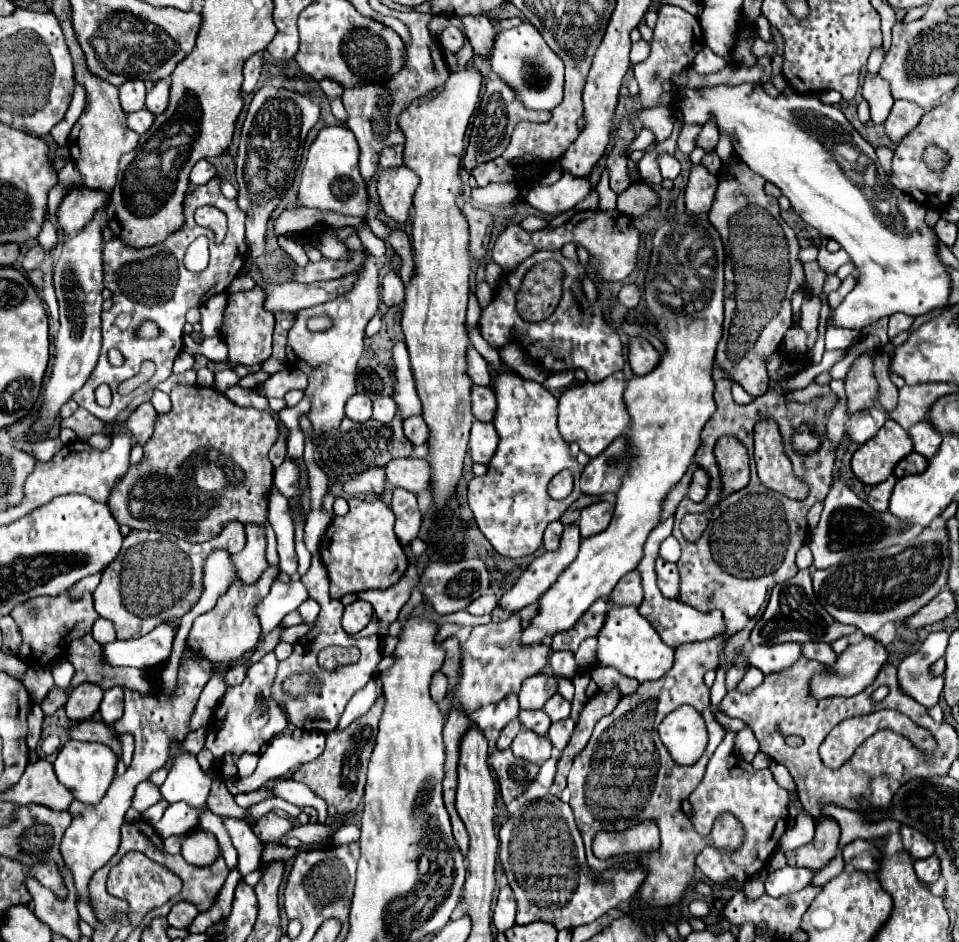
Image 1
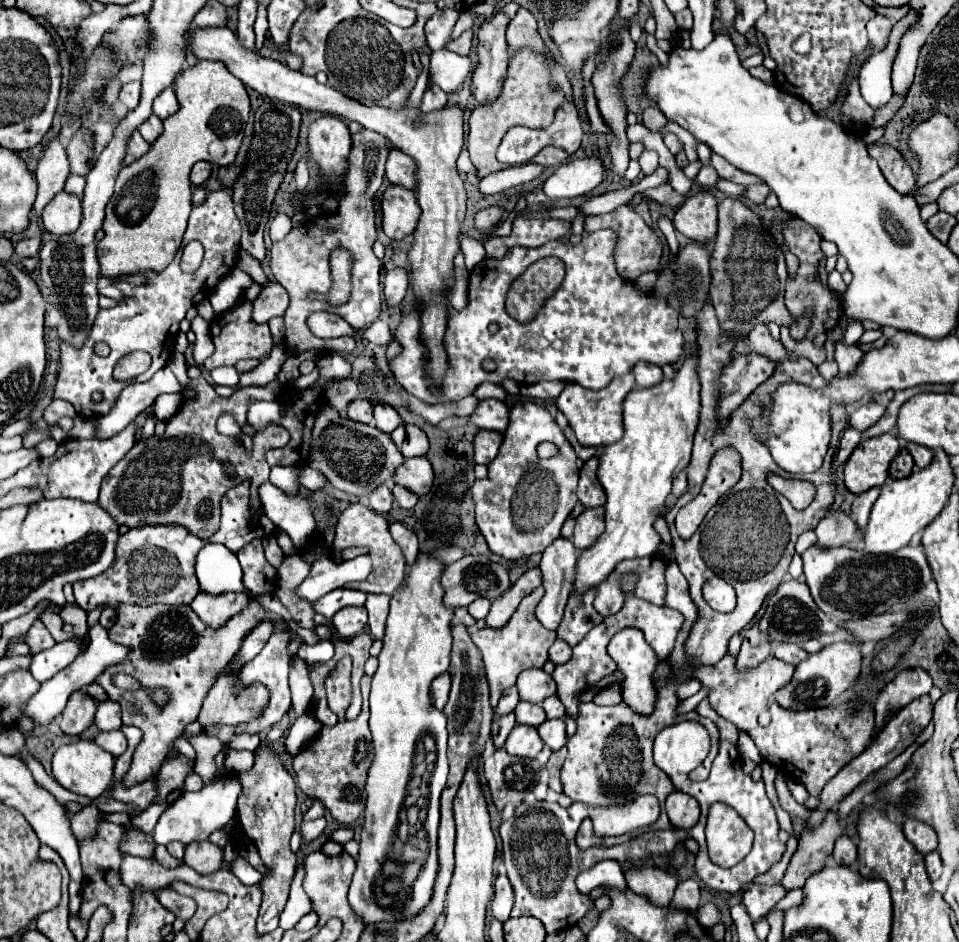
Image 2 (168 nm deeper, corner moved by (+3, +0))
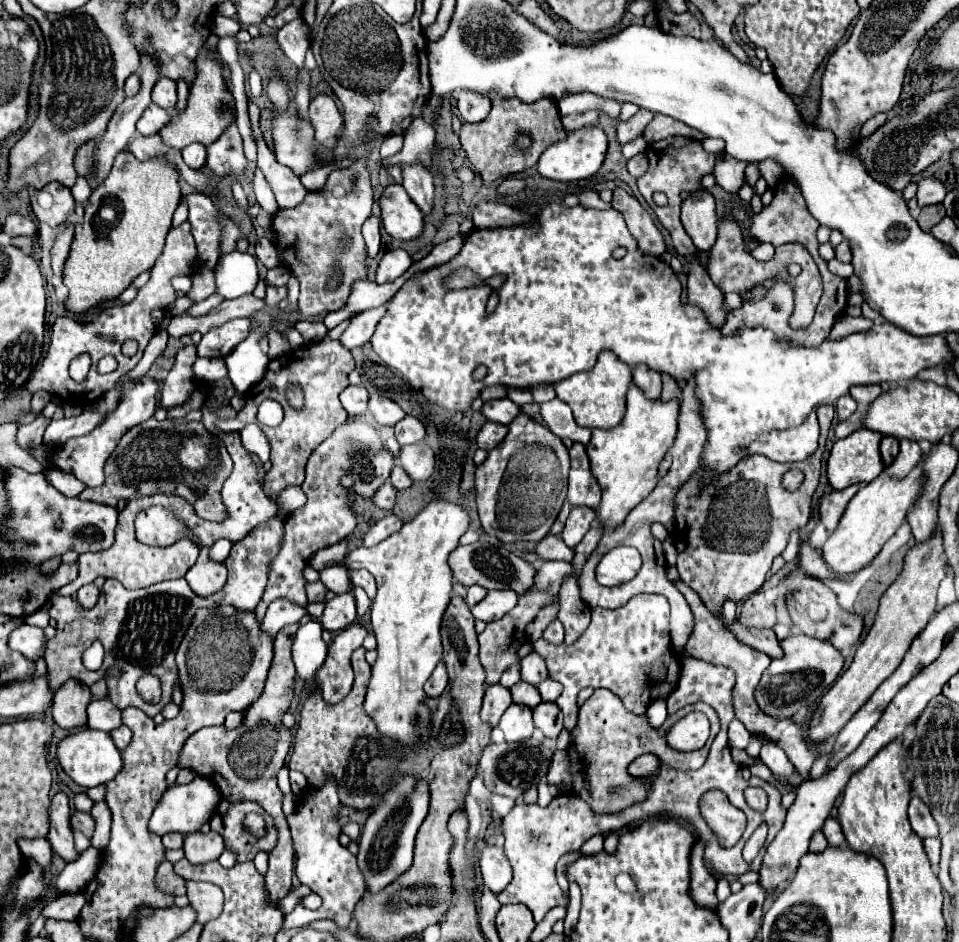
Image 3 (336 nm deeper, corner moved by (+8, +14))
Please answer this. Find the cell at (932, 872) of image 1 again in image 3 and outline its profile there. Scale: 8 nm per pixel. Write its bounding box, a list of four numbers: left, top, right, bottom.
[924,838,940,866]

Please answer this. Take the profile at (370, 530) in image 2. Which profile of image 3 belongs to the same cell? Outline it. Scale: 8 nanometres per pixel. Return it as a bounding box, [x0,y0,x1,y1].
[350,572,376,598]

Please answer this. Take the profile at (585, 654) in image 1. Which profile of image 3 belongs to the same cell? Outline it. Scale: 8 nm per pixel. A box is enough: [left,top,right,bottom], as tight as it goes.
[534,594,680,728]

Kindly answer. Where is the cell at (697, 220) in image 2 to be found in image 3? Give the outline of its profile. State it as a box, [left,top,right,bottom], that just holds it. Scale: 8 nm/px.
[682,190,718,250]

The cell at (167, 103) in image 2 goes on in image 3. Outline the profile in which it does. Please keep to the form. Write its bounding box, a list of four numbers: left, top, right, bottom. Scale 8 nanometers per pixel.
[152,76,176,112]

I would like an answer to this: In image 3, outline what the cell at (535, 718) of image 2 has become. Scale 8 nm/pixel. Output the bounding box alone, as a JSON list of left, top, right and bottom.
[510,682,542,708]

